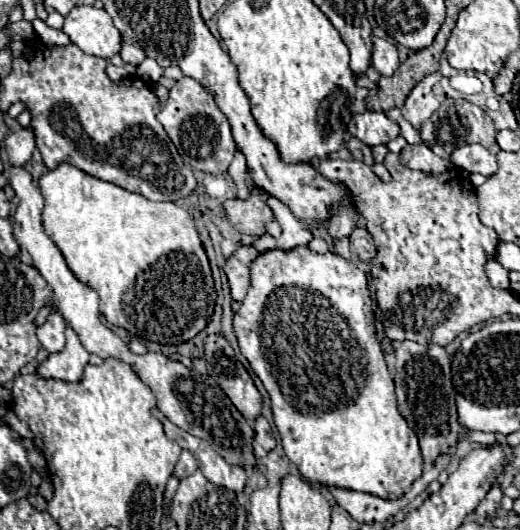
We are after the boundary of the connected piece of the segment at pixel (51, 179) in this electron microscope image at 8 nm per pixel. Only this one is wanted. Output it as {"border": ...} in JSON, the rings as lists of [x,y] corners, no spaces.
{"border":[[[68,163],[42,175],[38,185],[44,197],[42,225],[46,235],[62,251],[76,279],[100,295],[100,315],[110,325],[124,327],[128,333],[160,345],[186,343],[208,325],[216,305],[216,289],[200,235],[184,207],[170,201],[148,201],[138,193],[88,177]]]}

